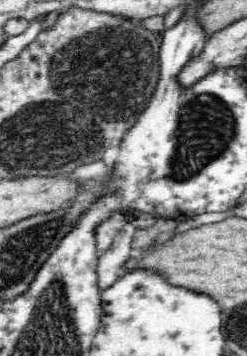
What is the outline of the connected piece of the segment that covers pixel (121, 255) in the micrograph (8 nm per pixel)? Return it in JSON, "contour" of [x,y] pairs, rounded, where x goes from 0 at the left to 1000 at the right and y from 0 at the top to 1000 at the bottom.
{"contour":[[[514,626],[466,657],[457,683],[441,699],[405,713],[393,744],[397,792],[409,812],[449,806],[482,778],[498,778],[506,761],[490,761],[490,744],[530,722],[534,683],[547,660],[547,635]]]}

